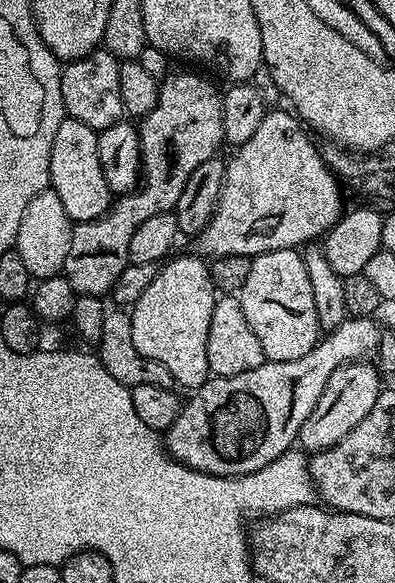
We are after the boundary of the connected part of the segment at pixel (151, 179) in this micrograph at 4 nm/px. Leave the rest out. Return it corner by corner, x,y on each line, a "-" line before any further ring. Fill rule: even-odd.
175,72
167,81
164,79
160,83
157,106
153,106
153,110
149,110
149,114
138,121
137,127
143,155
143,171
138,189
120,195
114,201
111,211
105,215
76,223
73,227
69,252
61,272
78,295
106,297
121,275
121,270
125,270
129,262
129,242
137,231
137,226
141,226
145,218
153,218
153,214
172,211
181,198
181,190
185,190
185,182
189,182
189,174
193,174
201,162
216,159
218,152
215,151
219,144
224,143
223,97
220,89
215,89
205,77
198,76
195,72

